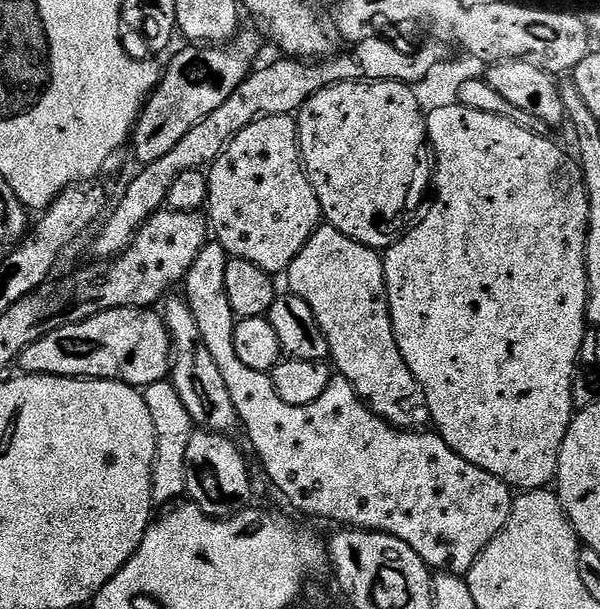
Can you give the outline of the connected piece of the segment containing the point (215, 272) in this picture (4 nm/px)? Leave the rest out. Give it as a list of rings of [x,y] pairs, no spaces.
[[[206,242],[184,280],[184,298],[192,309],[192,317],[196,317],[203,345],[208,353],[212,353],[212,361],[216,361],[216,369],[220,369],[224,385],[228,385],[241,430],[246,430],[275,489],[302,515],[335,519],[338,525],[391,535],[404,541],[404,545],[411,547],[435,572],[469,576],[480,553],[502,532],[508,521],[515,501],[512,488],[492,477],[492,473],[457,455],[442,440],[441,434],[422,435],[426,433],[421,430],[404,431],[393,427],[362,402],[353,385],[342,375],[335,374],[328,389],[324,389],[312,405],[293,407],[288,405],[288,401],[280,401],[269,374],[248,369],[248,365],[236,357],[238,319],[228,301],[228,289],[224,289],[224,273],[230,260],[231,256],[218,242]]]

